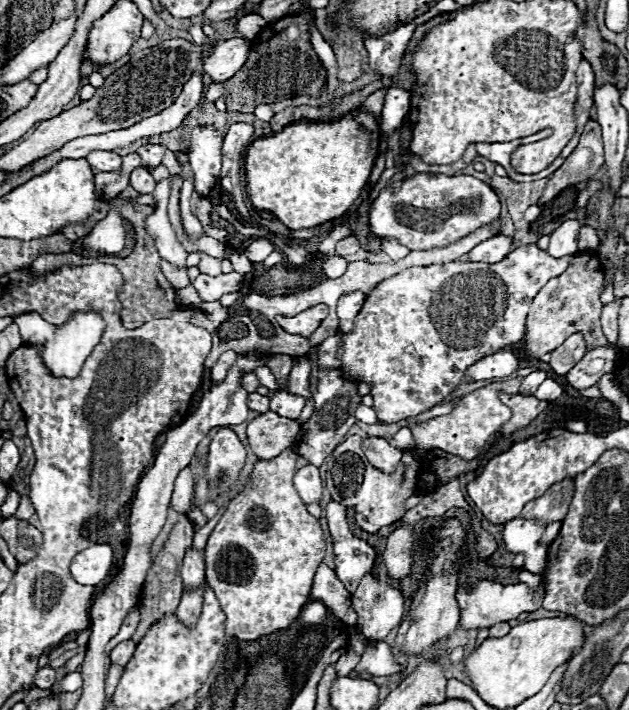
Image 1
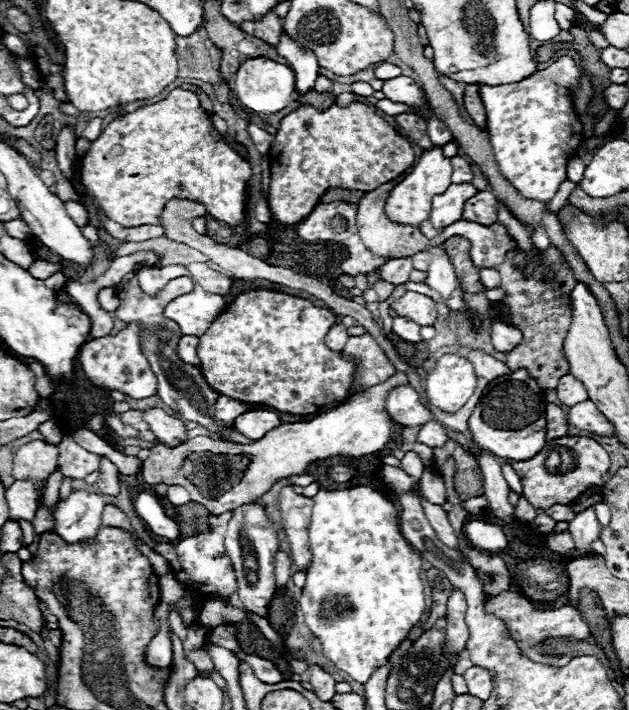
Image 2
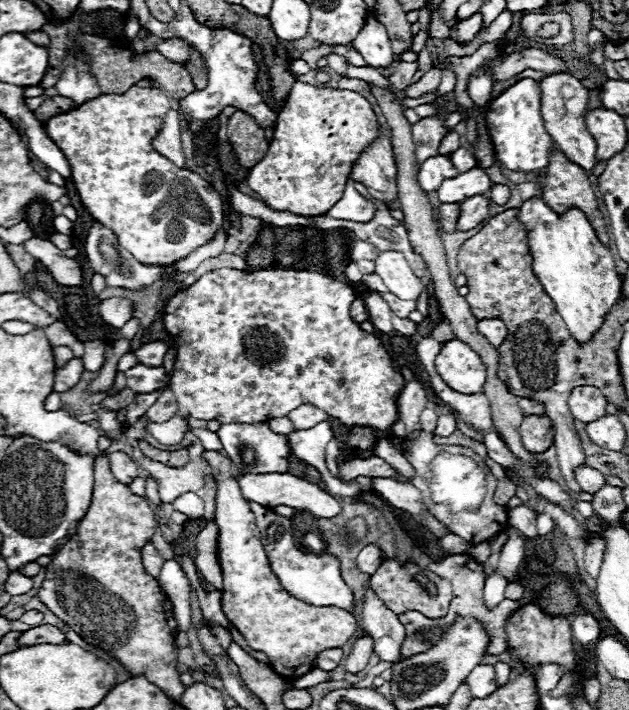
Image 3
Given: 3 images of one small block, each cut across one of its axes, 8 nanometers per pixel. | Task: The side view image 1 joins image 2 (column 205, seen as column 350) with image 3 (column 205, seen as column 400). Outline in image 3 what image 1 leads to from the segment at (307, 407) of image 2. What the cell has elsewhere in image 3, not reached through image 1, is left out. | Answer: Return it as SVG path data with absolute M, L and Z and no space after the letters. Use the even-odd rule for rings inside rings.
M218 268L202 274L192 286L176 292L164 306L164 328L174 340L176 346L176 362L172 370L172 380L170 380L170 390L176 394L178 400L178 412L172 420L167 422L150 422L148 430L150 434L168 446L178 444L184 438L184 432L188 430L187 420L194 416L198 420L218 420L218 422L242 422L242 424L252 424L252 422L266 422L270 418L280 418L286 416L290 410L298 408L300 404L314 404L316 408L324 410L328 416L338 418L346 426L372 426L374 430L388 430L396 420L398 420L398 404L396 398L404 388L404 376L392 366L392 360L380 340L374 334L368 334L360 328L350 318L350 304L354 302L354 292L348 284L338 282L330 276L312 272L312 270L258 270L258 272L246 272L246 270L236 270L236 268Z

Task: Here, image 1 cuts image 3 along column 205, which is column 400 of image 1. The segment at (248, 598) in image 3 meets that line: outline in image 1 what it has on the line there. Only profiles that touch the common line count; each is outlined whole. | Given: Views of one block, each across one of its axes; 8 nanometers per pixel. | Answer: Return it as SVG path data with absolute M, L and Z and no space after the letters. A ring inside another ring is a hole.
M378 436L364 438L362 440L362 450L364 450L368 462L382 472L392 472L402 458L402 452L398 448L390 446L388 440L378 438Z

